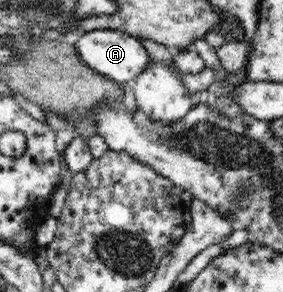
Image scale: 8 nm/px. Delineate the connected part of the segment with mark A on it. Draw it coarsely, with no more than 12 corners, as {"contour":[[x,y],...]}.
{"contour":[[123,31],[84,32],[75,43],[98,74],[130,83],[153,65]]}

